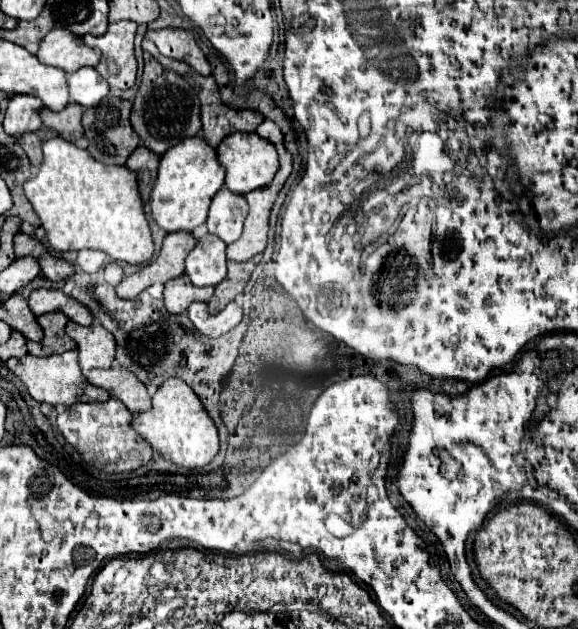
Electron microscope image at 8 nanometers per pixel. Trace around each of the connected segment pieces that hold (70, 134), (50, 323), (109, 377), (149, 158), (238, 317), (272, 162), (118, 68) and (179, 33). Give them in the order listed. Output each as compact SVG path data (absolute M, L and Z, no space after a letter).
M68 103L62 111L54 113L50 109L42 109L40 113L42 123L48 129L56 129L60 133L60 137L64 137L66 141L76 141L84 135L84 129L80 125L80 117L82 117L82 107L78 103Z
M60 311L40 315L38 323L44 329L44 339L40 343L28 341L28 353L34 357L48 357L48 355L56 355L56 353L76 349L76 341L70 339L64 331L68 321L70 321L68 315L64 315Z
M114 365L110 369L92 369L86 379L96 387L106 389L112 397L118 397L132 413L148 411L152 407L146 385L126 367Z
M140 145L138 149L134 149L134 153L128 157L128 163L126 165L138 173L140 195L142 195L144 201L148 201L150 191L152 191L152 185L156 181L158 161L160 161L160 157L156 153L150 153L150 149L146 149L144 145Z
M232 301L226 309L212 315L206 303L192 303L188 307L188 317L202 335L220 337L242 321L242 307Z
M244 131L230 133L218 145L218 155L220 163L226 167L226 187L234 193L246 195L258 187L264 187L274 179L278 171L278 153L274 145L262 139L258 133L244 133Z
M134 21L110 23L106 35L94 37L84 35L82 41L88 47L98 47L102 59L96 71L110 83L114 93L124 91L136 81L136 57L134 57L134 37L138 25Z
M166 27L166 29L158 29L158 31L148 31L148 37L156 43L160 53L166 53L166 57L190 63L200 75L212 73L206 55L198 47L198 43L190 31Z

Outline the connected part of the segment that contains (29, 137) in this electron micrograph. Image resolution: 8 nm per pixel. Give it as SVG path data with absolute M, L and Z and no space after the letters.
M26 133L20 137L20 141L30 157L30 163L38 167L42 163L42 137L38 133Z

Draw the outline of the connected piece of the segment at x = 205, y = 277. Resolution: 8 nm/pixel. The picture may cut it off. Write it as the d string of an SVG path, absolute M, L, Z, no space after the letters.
M210 233L186 257L186 275L198 287L218 285L226 277L226 243Z

